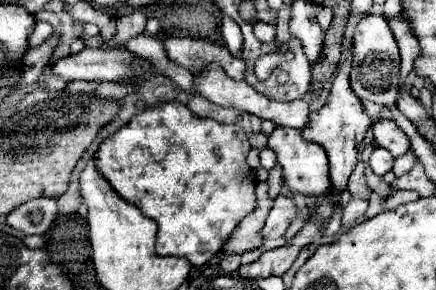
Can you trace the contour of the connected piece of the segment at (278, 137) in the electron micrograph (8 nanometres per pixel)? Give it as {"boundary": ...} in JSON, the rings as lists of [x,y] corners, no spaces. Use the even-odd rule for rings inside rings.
{"boundary":[[[276,127],[272,131],[272,135],[268,137],[268,147],[276,153],[278,163],[282,165],[282,179],[284,185],[292,191],[292,193],[300,193],[306,199],[314,199],[310,213],[316,215],[318,209],[318,199],[330,199],[332,191],[330,191],[330,173],[328,173],[328,157],[326,151],[318,145],[318,143],[310,143],[304,141],[298,129],[290,129],[290,127]]]}

